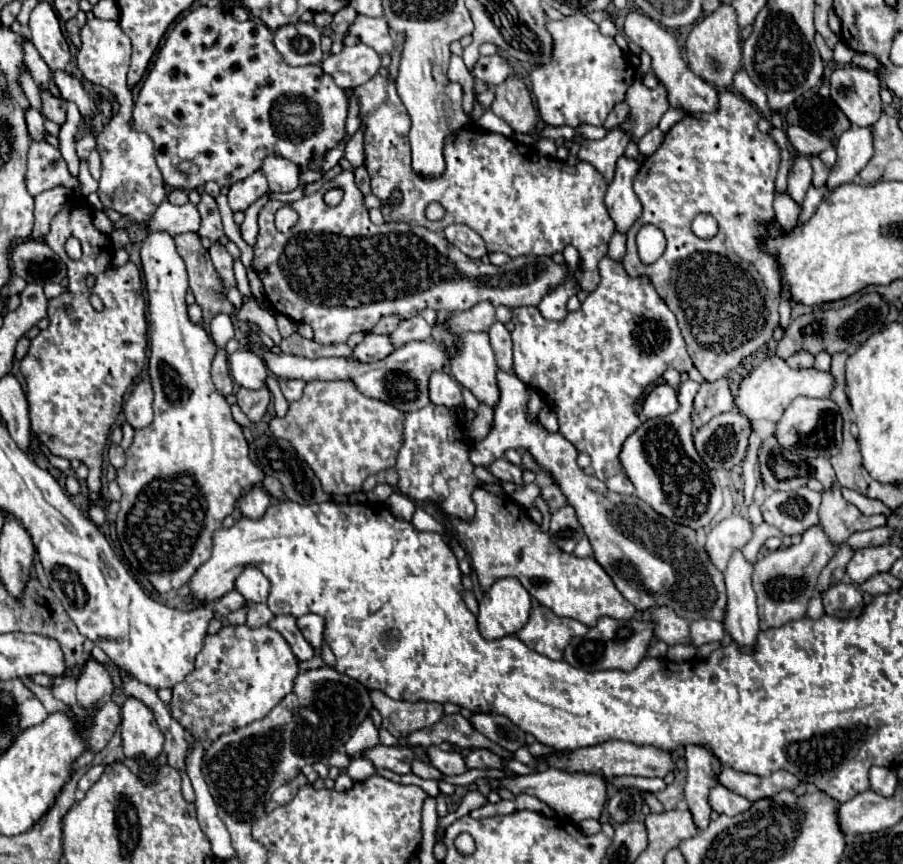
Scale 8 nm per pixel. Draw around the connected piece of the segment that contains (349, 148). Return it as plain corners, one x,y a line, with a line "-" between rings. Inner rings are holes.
362,124
362,126
358,128
358,132
356,132
356,134
350,138
350,142
346,144
344,156
350,160
350,164
352,164
354,168
358,168
358,166
364,164
364,132
366,132
366,126

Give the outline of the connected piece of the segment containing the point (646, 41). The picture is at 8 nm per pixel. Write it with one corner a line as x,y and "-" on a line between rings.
632,8
628,10
626,20
624,20
624,34
652,56
652,70
656,72
660,84
668,88
670,106
684,108
686,112
716,112
718,110
718,90
688,70
686,62
680,56
676,38
668,30
664,30
652,18
644,16
638,8

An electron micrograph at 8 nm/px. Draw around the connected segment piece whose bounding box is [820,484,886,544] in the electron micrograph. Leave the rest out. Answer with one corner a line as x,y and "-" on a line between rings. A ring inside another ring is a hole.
832,484
828,490
822,492
820,524
822,528
826,528
826,534
830,536
830,540
834,540
834,544
842,544
854,532
884,526
886,516
864,516
856,506
842,498
840,486

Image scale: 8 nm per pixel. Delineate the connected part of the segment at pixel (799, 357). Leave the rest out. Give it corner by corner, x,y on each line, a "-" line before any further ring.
800,350
800,352
792,354
792,356
786,360
786,364
788,364
790,368
810,368
810,366
814,364
814,354
810,354
810,352
806,352
806,350

